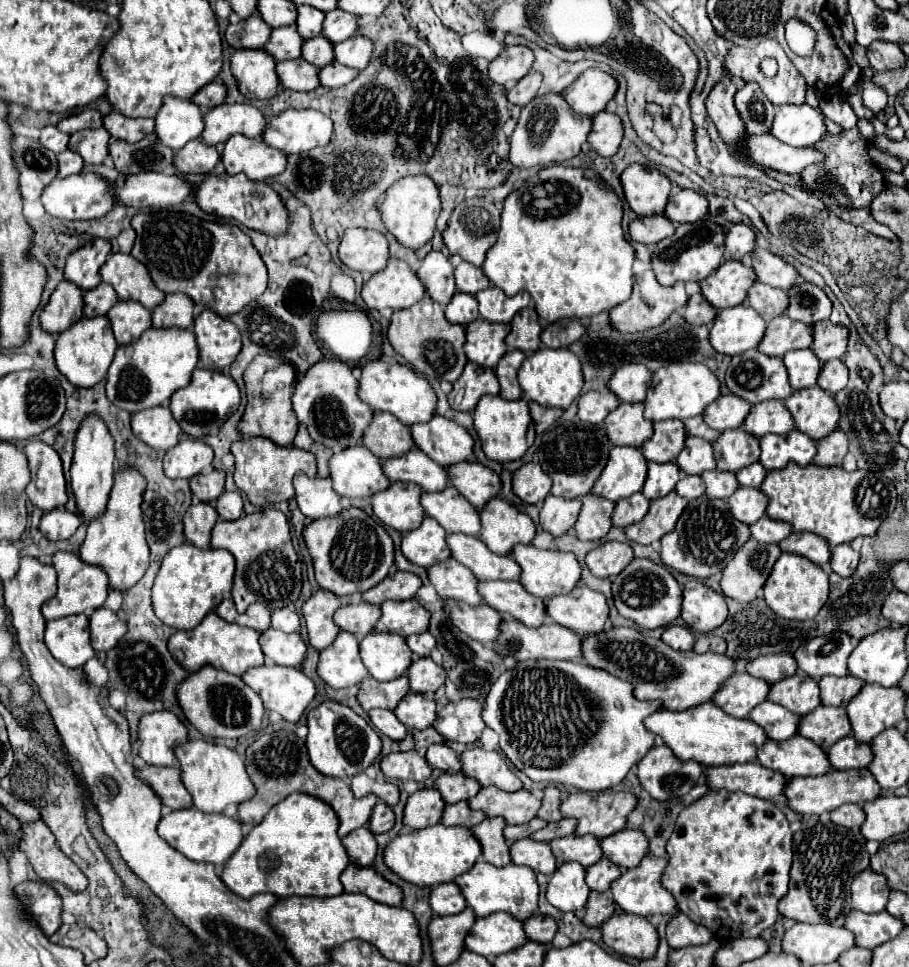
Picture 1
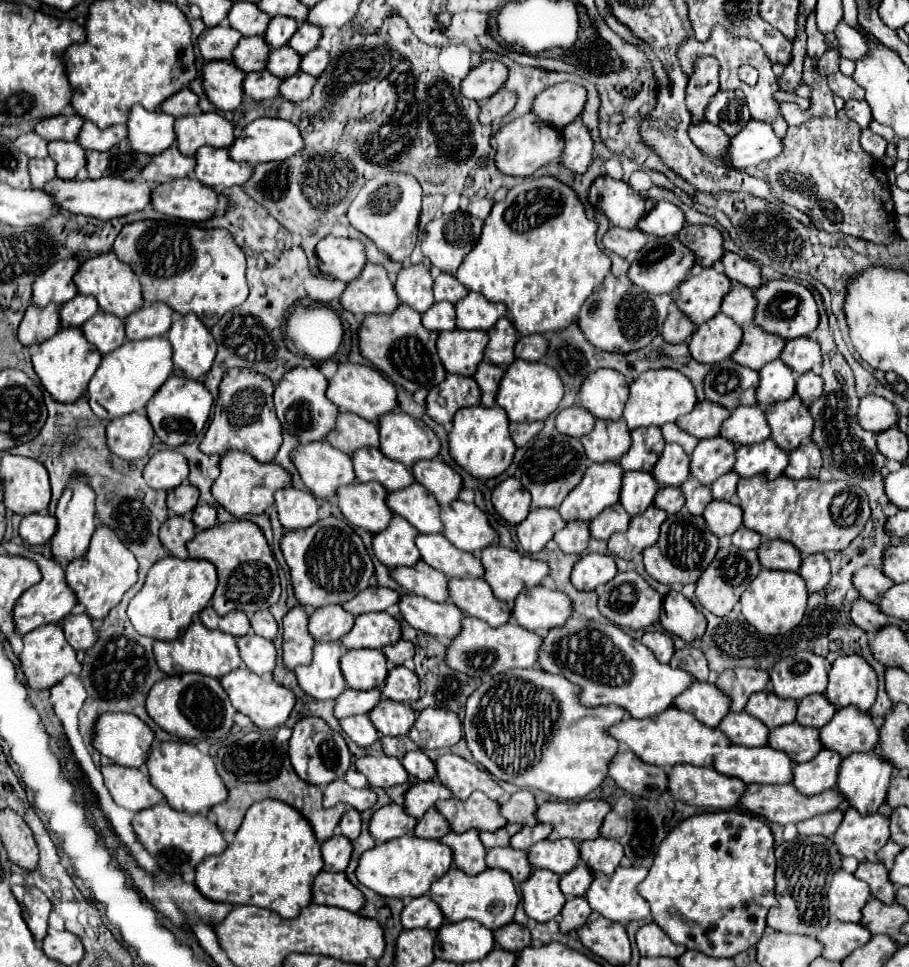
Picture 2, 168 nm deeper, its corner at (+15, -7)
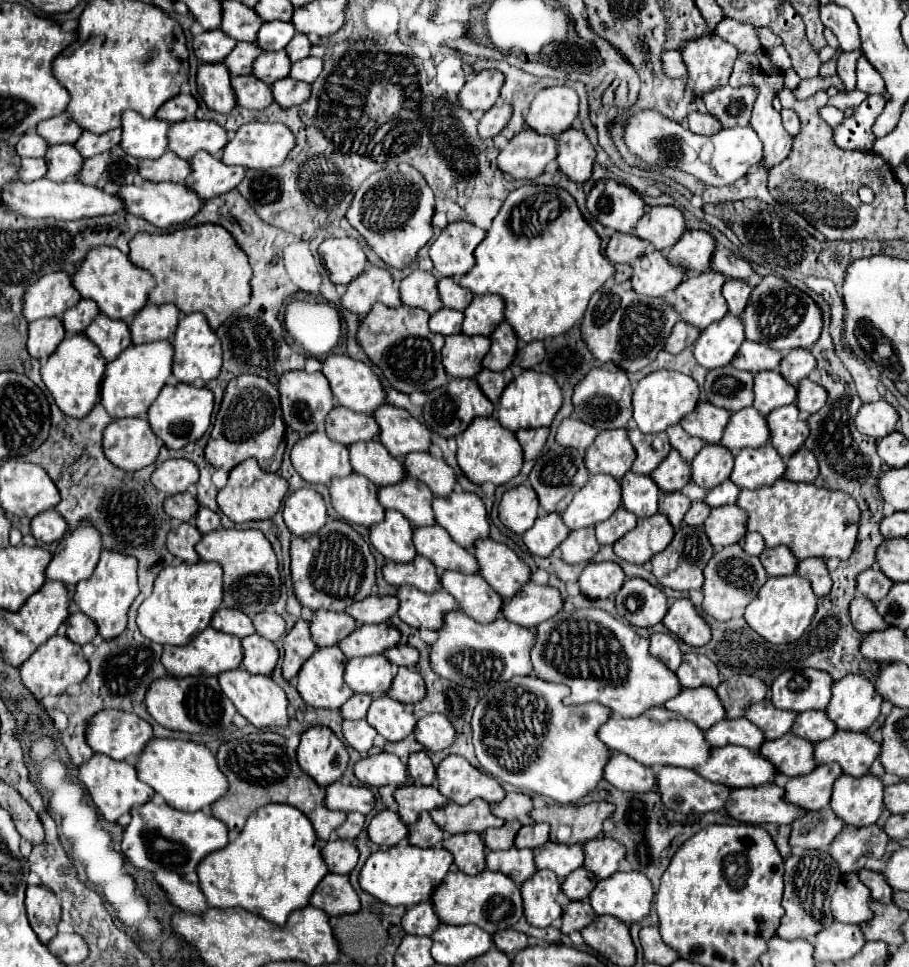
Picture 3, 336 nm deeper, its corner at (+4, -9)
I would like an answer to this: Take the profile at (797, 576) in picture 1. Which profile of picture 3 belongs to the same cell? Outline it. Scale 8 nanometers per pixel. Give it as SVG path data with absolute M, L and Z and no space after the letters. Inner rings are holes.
M797 573L787 577L769 577L767 583L759 589L757 597L747 605L745 621L751 629L755 629L771 643L791 643L797 641L811 625L815 607L817 597L815 593L811 593L811 583L803 581L803 577L799 577Z

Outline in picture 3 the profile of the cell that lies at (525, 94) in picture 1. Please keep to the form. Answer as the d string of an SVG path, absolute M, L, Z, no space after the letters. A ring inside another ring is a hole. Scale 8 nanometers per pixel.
M499 101L497 105L493 105L489 111L485 111L485 115L479 121L479 135L481 137L495 137L511 119L511 105Z

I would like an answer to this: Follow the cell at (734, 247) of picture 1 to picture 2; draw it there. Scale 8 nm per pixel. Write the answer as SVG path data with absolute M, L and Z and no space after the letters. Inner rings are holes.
M686 225L678 233L678 239L684 247L694 251L696 265L700 265L700 267L712 267L712 263L718 261L720 255L724 255L722 235L716 227Z

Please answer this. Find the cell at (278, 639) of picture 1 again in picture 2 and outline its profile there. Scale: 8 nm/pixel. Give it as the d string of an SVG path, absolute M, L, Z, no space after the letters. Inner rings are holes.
M248 633L238 639L238 651L240 651L244 665L252 673L256 673L256 675L272 673L272 669L276 665L276 649L274 649L272 641L258 637L254 633Z

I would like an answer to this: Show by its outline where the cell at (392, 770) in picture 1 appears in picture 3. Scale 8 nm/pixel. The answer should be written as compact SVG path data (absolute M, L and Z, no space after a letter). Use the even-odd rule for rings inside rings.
M377 753L363 757L359 763L353 767L357 779L363 785L369 787L381 787L381 785L393 785L393 787L403 787L407 785L407 765L391 753Z

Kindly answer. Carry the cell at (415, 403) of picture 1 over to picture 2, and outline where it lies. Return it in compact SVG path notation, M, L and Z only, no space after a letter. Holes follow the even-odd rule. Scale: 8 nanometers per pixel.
M340 361L338 363L338 371L334 373L332 379L328 379L328 389L326 389L326 397L340 409L340 411L350 411L356 413L368 421L376 421L378 417L392 411L398 403L396 403L396 389L394 385L384 379L380 375L380 371L368 367L368 365L356 365L350 361Z

